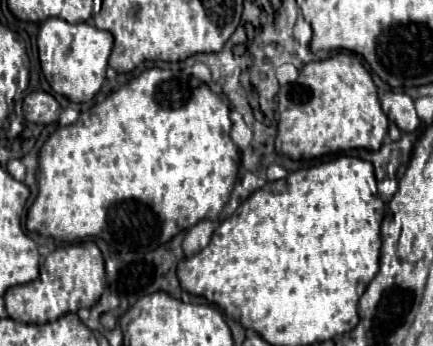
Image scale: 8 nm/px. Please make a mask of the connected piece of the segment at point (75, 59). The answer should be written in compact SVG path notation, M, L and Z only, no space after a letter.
M49 18L39 28L37 36L41 70L54 92L73 102L89 102L105 82L107 60L113 48L113 36L91 24L69 24L61 18Z

